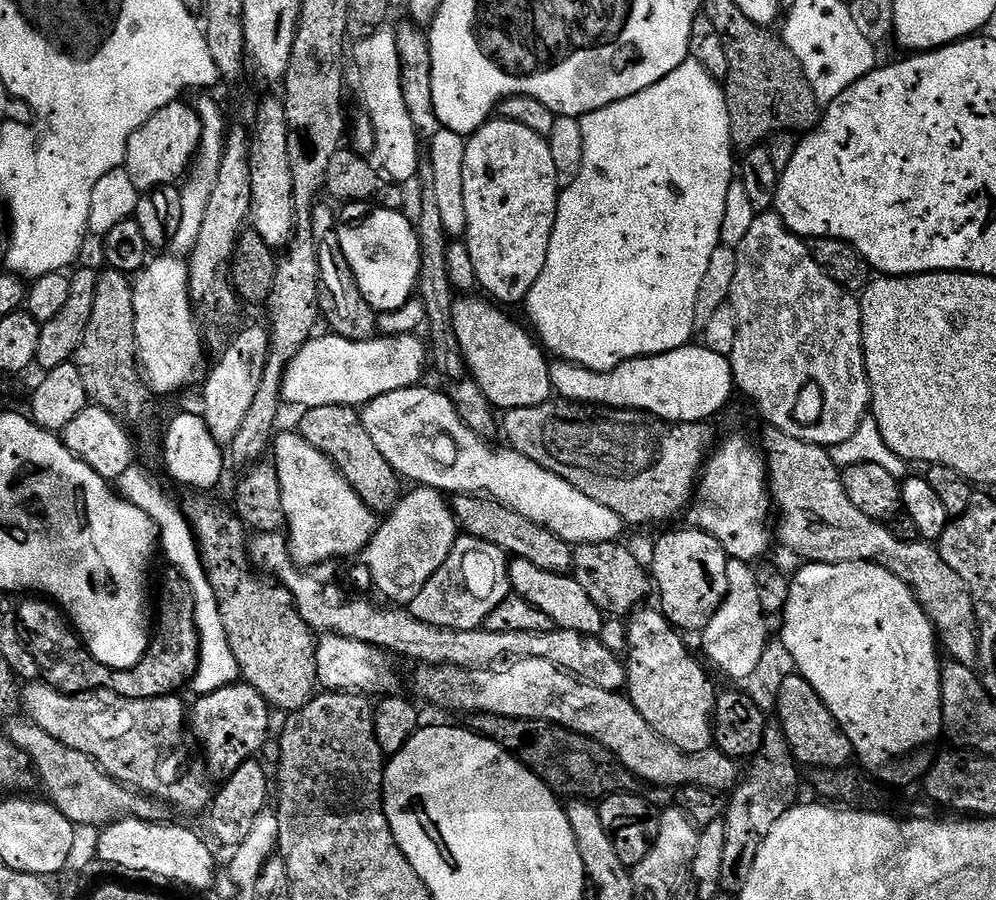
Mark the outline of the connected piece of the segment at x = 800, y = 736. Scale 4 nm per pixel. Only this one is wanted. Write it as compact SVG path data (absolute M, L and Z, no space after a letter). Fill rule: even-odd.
M791 675L781 682L780 689L776 692L776 712L780 715L778 727L784 731L793 758L797 764L808 770L849 767L854 760L850 738L846 738L842 726L834 718L834 714L830 714L818 690L814 690L814 686L810 686L810 682L806 682L804 676Z

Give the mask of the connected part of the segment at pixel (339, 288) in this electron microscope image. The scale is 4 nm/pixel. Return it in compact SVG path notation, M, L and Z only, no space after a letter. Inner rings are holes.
M324 202L317 203L312 209L312 229L316 243L316 257L320 271L320 311L323 323L329 324L331 331L347 340L370 340L377 335L376 318L378 313L366 302L362 290L358 290L358 282L350 270L350 262L346 262L346 254L342 254L342 242L338 238L337 213L331 212Z

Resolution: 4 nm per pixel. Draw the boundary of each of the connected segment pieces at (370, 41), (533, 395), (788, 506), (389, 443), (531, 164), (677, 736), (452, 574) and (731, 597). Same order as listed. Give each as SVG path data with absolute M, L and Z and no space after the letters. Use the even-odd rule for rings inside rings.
M385 26L378 29L374 34L370 34L370 38L355 41L354 47L356 47L356 60L360 63L360 92L364 95L363 111L374 126L374 138L376 139L374 156L378 161L379 171L389 181L401 186L407 185L407 180L415 181L420 171L422 138L414 130L414 122L411 121L410 113L406 110L406 102L402 99L402 70L398 62L396 33L391 27Z
M464 294L452 306L452 325L458 346L472 376L478 386L482 386L482 394L486 394L497 410L538 406L553 399L550 360L545 349L527 327L524 329L522 325L515 324L504 313L507 311L503 307L497 306L491 299L483 299L479 300L476 294Z
M771 426L765 427L764 444L762 451L768 461L768 487L772 494L775 507L778 509L778 540L785 544L796 556L801 556L801 561L810 564L837 564L838 562L870 562L890 570L902 582L906 582L912 593L916 595L916 600L922 606L926 618L936 629L936 639L939 647L953 660L971 665L977 659L980 647L980 637L978 635L978 625L976 623L976 611L974 610L974 598L946 566L946 562L940 557L939 551L931 543L902 542L894 538L894 534L888 528L887 523L870 518L850 502L850 498L844 489L841 469L837 468L832 461L832 454L829 449L802 442L802 438L790 438L782 430Z
M413 386L394 390L390 394L382 394L374 398L369 404L363 405L362 415L366 434L370 434L374 446L382 450L386 462L396 471L397 476L405 481L425 488L436 488L445 494L483 494L502 502L508 508L513 508L522 518L530 518L530 522L538 522L546 530L558 534L567 544L579 546L581 544L611 544L619 541L620 536L626 531L624 519L610 506L602 506L602 502L594 502L594 498L586 498L582 490L570 486L566 478L558 478L549 468L538 466L538 462L530 462L522 453L511 447L496 448L492 452L493 445L484 437L474 434L458 418L458 410L446 398L443 391L435 387Z
M493 118L467 137L466 158L462 162L462 195L466 198L464 236L476 283L489 292L485 293L493 301L504 306L527 301L534 282L538 282L546 266L561 191L547 139L534 134L534 130L518 126L518 122Z
M641 607L627 617L628 623L628 656L626 655L626 667L628 669L628 682L626 695L632 705L646 718L646 722L670 746L678 746L680 752L698 754L702 750L713 747L714 744L714 709L716 707L717 689L712 689L712 680L704 673L705 665L692 657L690 649L684 645L685 637L672 623L664 617L663 612L655 607Z
M467 534L461 535L454 542L446 562L442 562L442 566L438 566L438 570L434 570L434 574L430 574L430 582L426 582L426 586L422 586L418 598L412 600L410 605L412 616L418 618L418 622L426 622L430 626L438 626L446 630L483 629L486 618L490 618L490 614L494 610L498 610L498 606L502 606L506 597L513 595L508 573L509 559L508 553L498 546L494 546L490 542L482 542L482 538L474 538Z
M729 559L726 566L728 593L710 622L702 630L704 652L708 655L707 663L725 672L732 680L748 680L760 668L764 660L764 651L768 648L769 621L758 599L756 568L741 560Z

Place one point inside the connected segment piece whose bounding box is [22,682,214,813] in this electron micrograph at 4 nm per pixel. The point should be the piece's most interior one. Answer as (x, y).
(137, 742)

